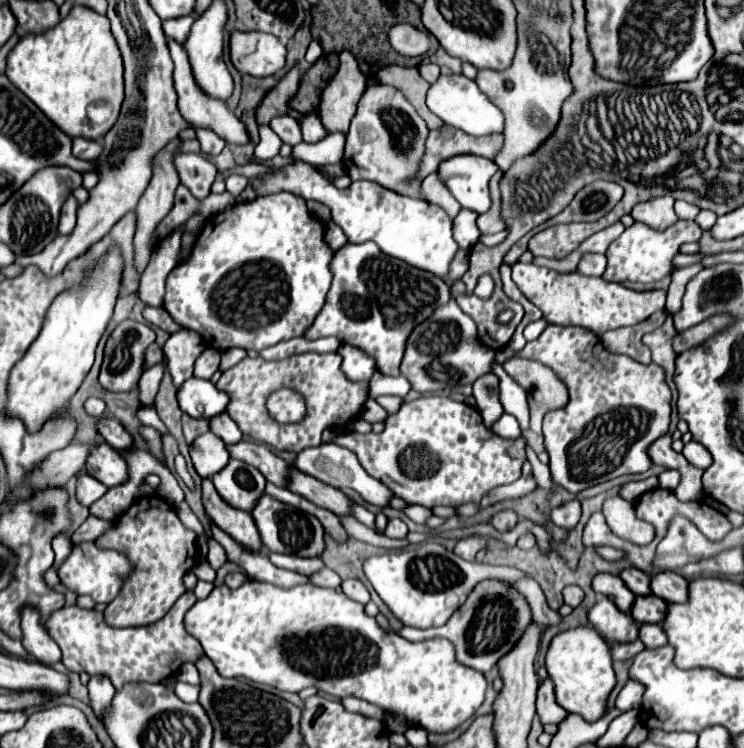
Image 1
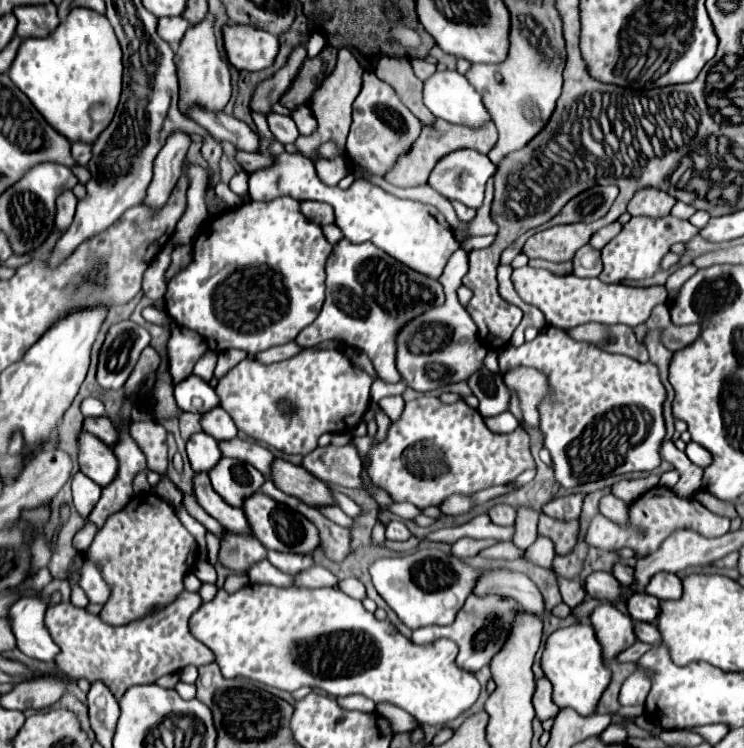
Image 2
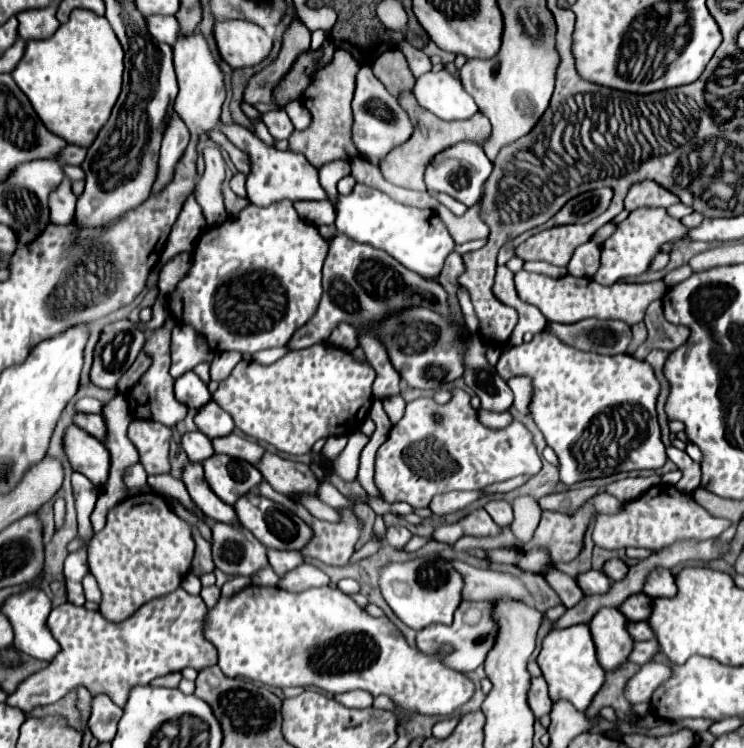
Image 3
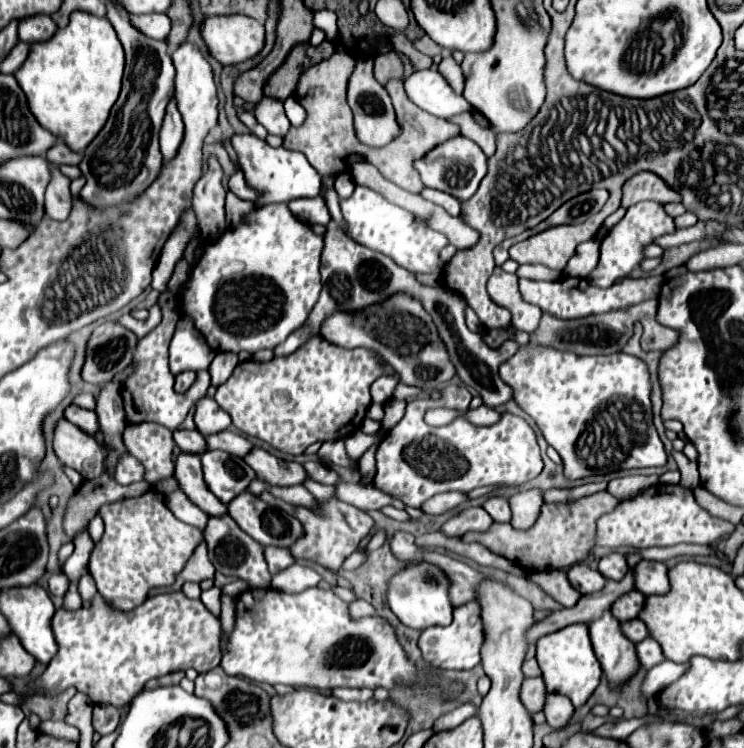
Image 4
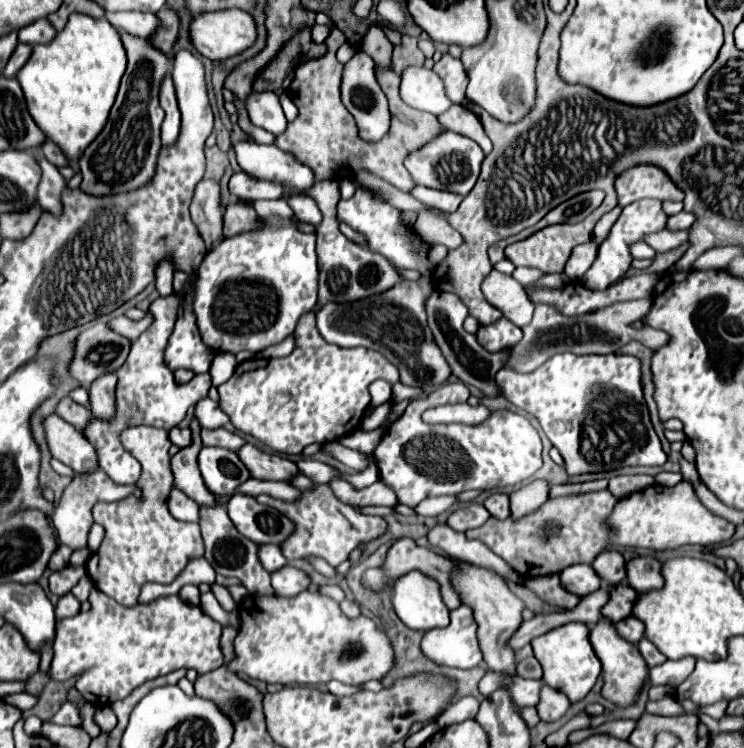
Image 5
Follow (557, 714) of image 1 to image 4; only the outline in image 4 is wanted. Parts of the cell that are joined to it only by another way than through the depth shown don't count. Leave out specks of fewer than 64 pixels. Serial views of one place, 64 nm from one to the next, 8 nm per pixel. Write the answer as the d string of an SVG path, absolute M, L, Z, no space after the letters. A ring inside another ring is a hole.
M526 678L522 684L522 704L526 704L530 714L542 712L544 700L546 700L546 686L542 678Z

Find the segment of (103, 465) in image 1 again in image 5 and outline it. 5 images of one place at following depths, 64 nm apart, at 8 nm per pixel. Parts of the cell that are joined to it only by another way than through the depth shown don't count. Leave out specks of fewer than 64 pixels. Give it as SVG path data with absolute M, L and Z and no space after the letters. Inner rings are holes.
M60 416L46 418L44 428L48 448L56 460L70 466L76 474L90 474L98 470L98 454L82 430L64 422Z

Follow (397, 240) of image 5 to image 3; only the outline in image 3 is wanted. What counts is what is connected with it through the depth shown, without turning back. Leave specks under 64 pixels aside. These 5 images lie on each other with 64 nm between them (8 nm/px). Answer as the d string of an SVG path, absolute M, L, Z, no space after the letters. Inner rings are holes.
M356 184L346 196L336 198L336 230L350 236L356 242L370 244L388 252L402 266L418 272L424 278L436 278L444 266L446 256L454 250L454 240L448 228L442 224L434 210L414 208L392 200L384 192L370 188L366 184Z

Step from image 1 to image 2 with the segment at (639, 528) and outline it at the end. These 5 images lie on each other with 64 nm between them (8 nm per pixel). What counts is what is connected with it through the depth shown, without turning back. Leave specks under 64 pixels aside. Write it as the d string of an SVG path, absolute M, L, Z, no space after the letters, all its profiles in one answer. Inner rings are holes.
M608 494L600 500L599 510L601 514L610 518L613 522L620 526L628 525L629 520L629 505L622 500L618 500L616 496Z

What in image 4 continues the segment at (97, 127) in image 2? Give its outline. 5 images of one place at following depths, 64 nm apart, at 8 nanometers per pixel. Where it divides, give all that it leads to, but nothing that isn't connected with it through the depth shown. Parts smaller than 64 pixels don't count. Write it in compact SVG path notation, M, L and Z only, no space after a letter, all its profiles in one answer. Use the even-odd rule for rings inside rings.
M72 12L70 24L50 40L30 44L26 62L16 70L16 80L28 98L32 114L42 128L82 152L106 124L124 72L124 50L112 24L86 12Z

